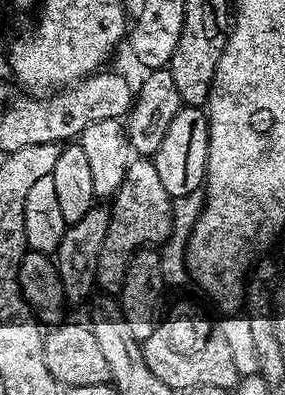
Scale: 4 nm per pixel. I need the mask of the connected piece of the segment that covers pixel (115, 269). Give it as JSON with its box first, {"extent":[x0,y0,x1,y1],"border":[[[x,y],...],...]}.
{"extent":[96,158,173,294],"border":[[[134,158],[126,166],[122,185],[112,197],[114,208],[110,212],[108,234],[104,234],[104,246],[100,246],[100,258],[96,266],[96,284],[103,293],[118,294],[131,256],[147,246],[158,246],[169,238],[173,226],[171,199],[168,190],[156,175],[153,159]]]}

